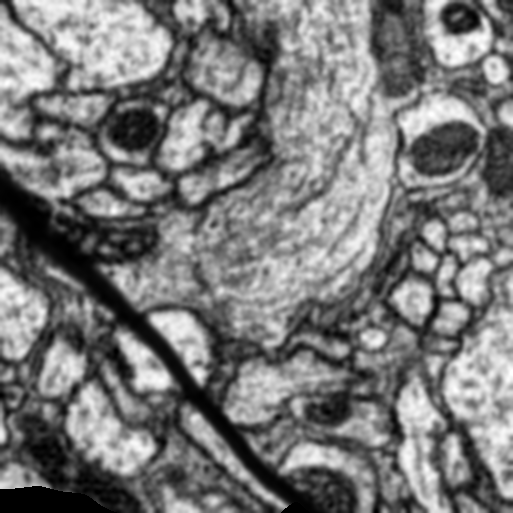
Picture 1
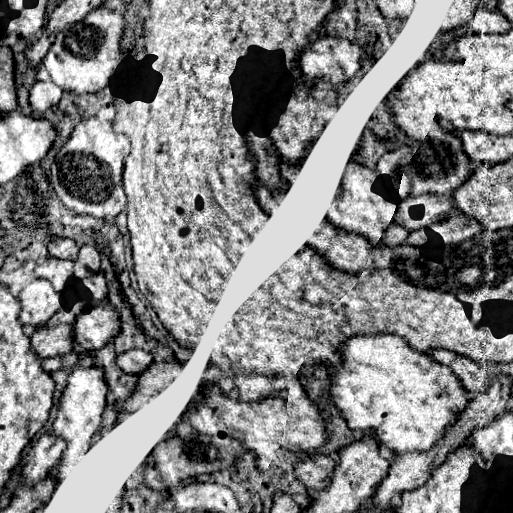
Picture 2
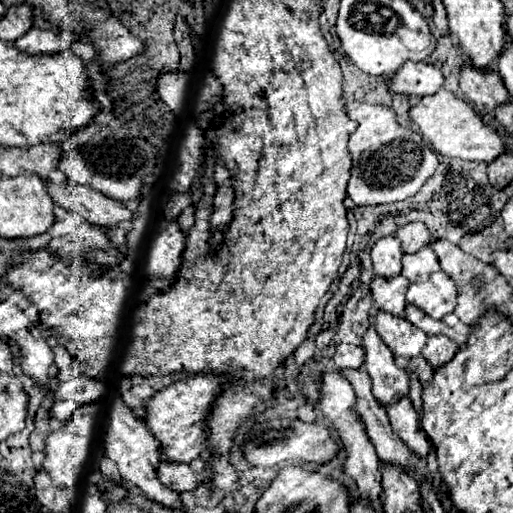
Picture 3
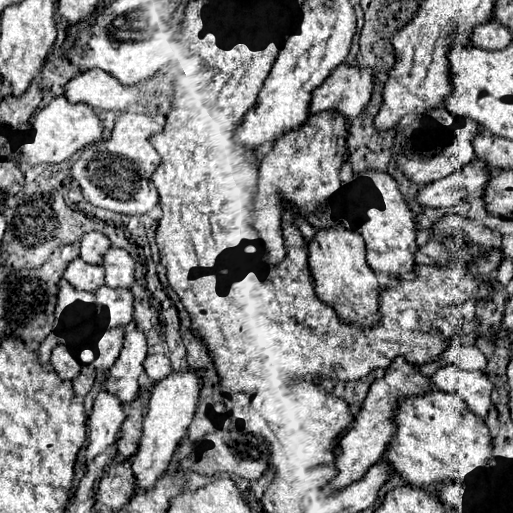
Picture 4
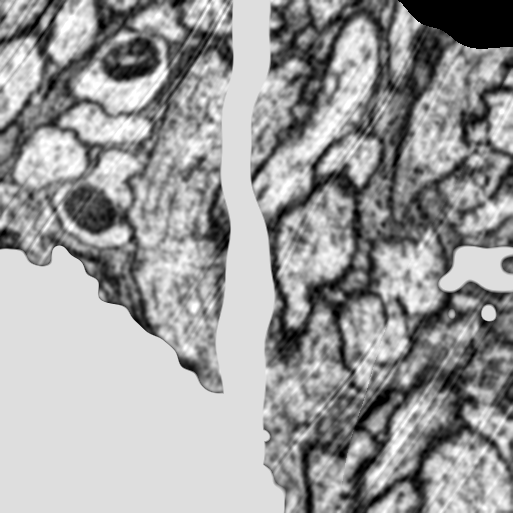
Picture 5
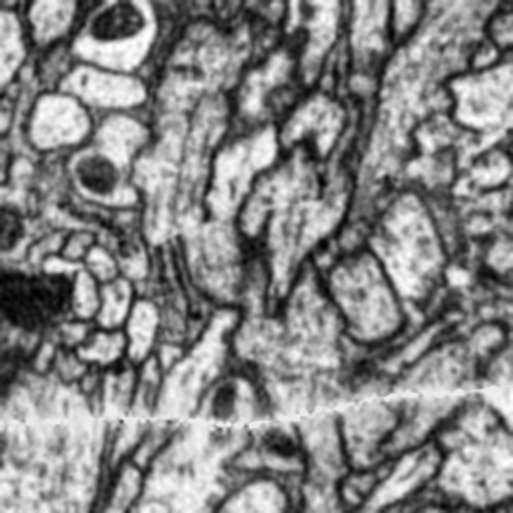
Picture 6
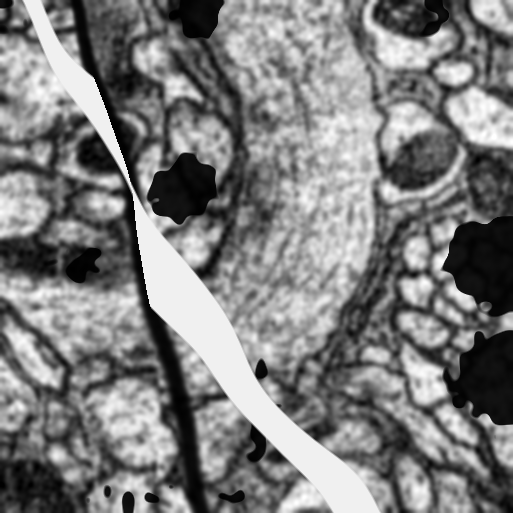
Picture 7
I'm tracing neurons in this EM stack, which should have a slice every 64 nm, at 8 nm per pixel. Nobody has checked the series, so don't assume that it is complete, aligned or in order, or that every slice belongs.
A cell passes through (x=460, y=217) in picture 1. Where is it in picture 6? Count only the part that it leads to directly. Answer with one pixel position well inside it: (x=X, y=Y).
(x=78, y=247)

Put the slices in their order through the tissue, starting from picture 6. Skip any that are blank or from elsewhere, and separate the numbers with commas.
6, 5, 4, 3, 7, 2, 1

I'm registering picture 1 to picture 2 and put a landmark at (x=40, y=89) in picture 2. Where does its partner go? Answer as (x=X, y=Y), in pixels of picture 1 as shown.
(x=496, y=63)

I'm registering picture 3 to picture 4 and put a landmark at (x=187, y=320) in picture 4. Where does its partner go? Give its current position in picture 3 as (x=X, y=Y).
(x=315, y=309)

